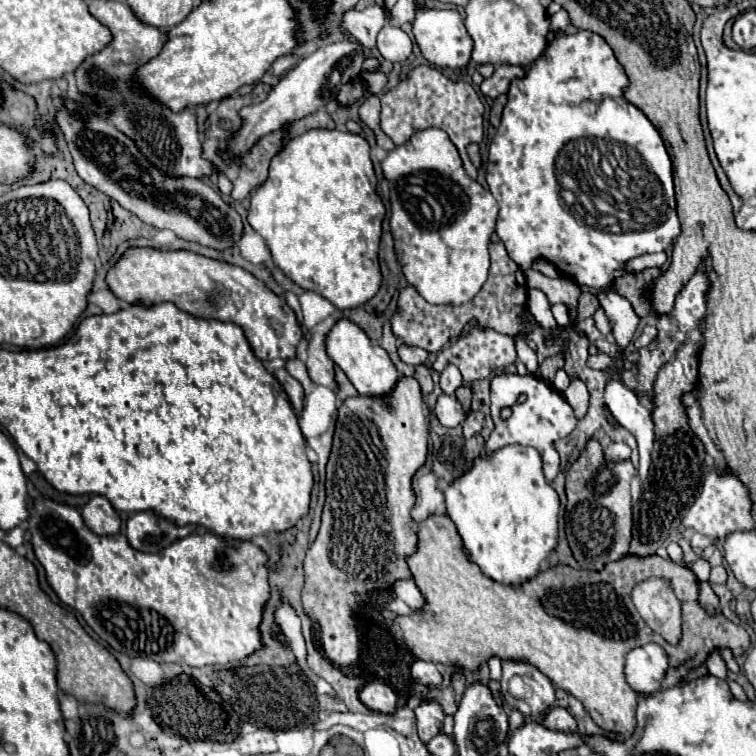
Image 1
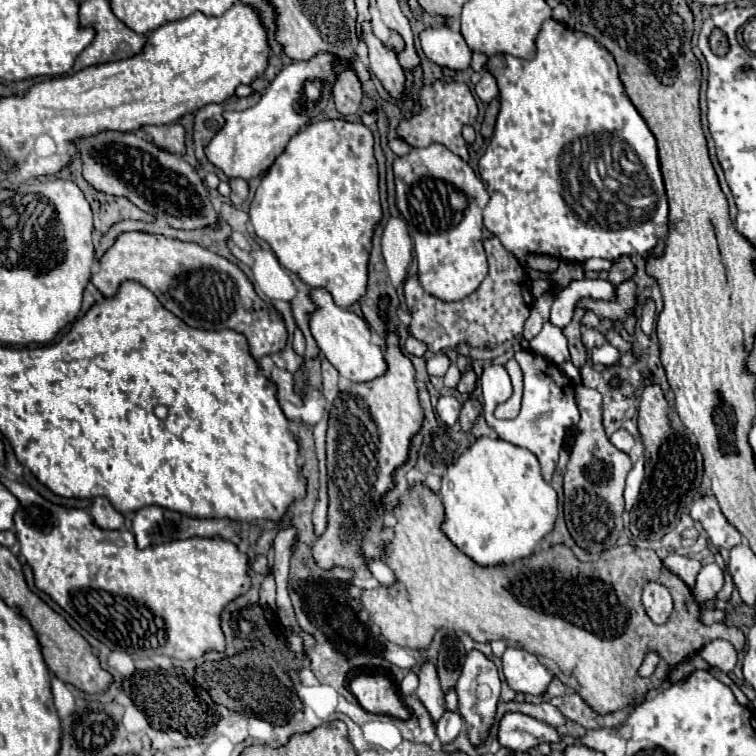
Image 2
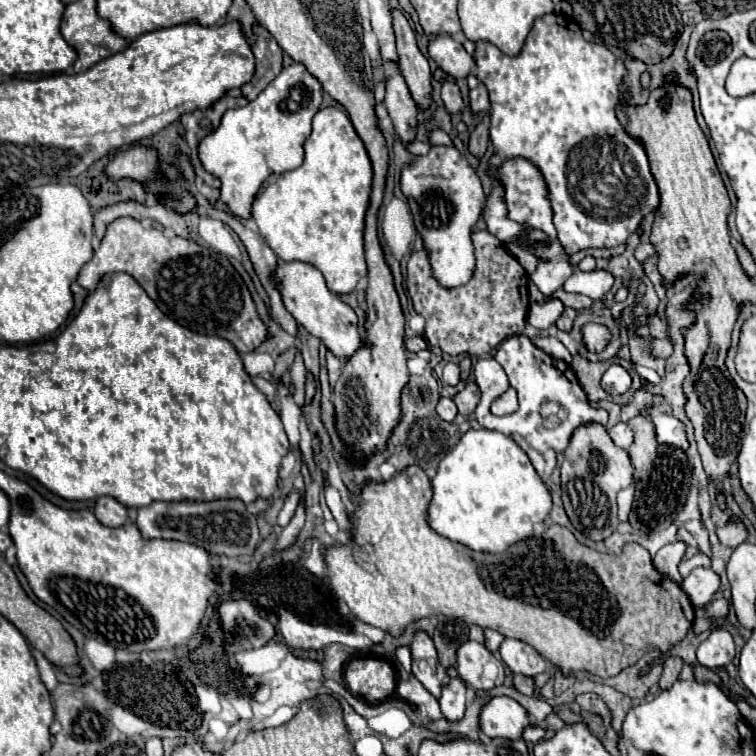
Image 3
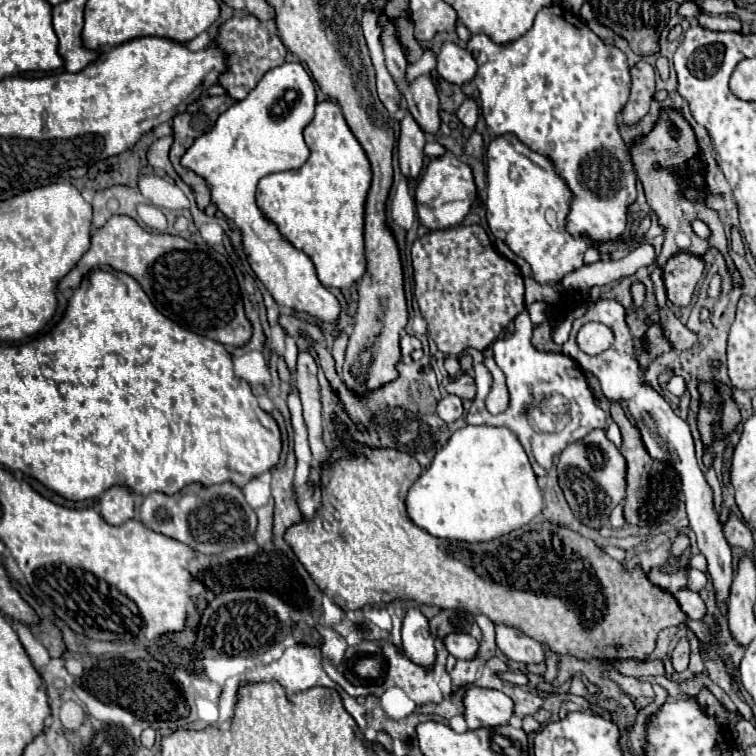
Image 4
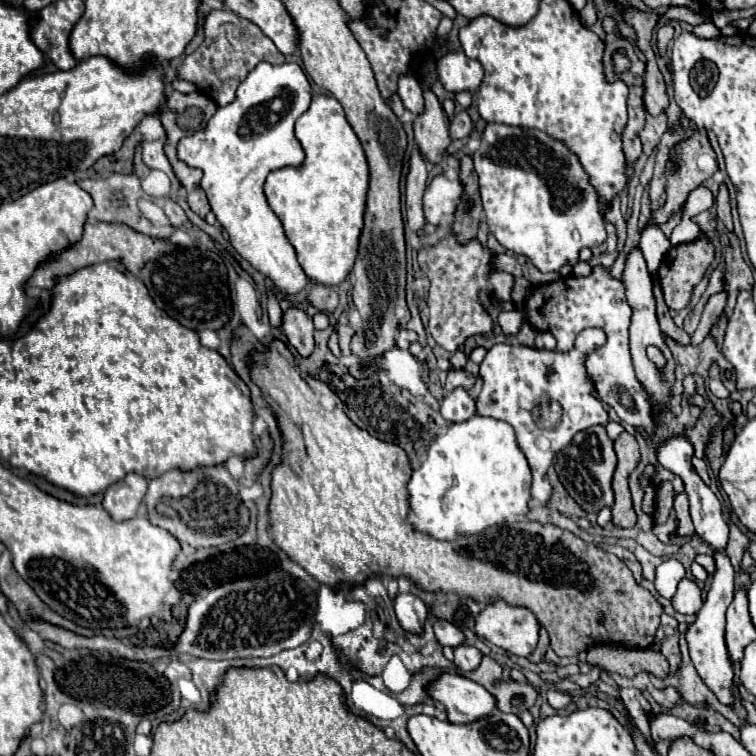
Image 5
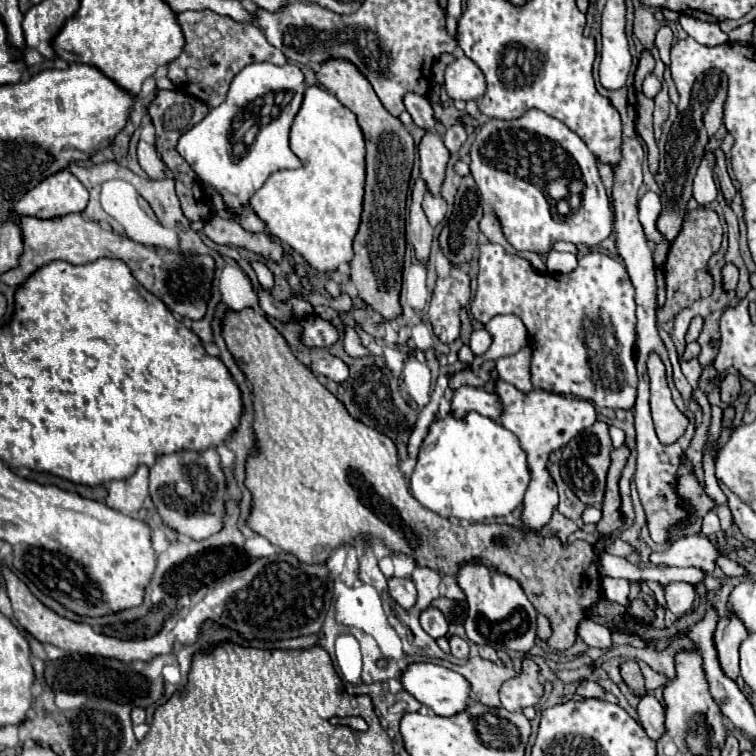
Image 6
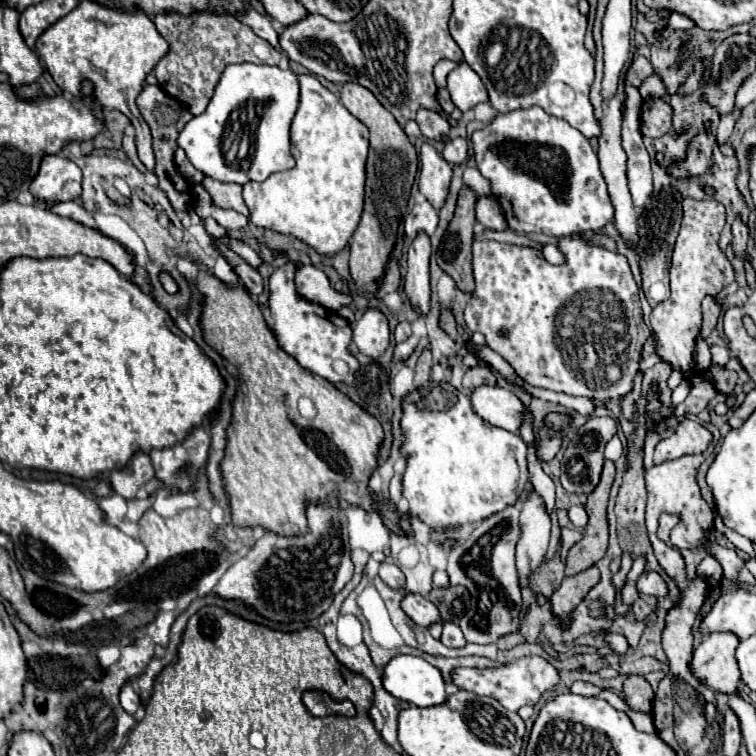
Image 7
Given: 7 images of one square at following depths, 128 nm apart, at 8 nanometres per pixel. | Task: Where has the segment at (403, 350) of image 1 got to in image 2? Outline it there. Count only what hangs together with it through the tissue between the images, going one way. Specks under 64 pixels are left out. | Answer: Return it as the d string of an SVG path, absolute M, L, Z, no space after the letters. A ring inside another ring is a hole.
M410 336L406 342L404 342L404 352L412 354L412 356L426 356L426 344L416 340L414 336Z

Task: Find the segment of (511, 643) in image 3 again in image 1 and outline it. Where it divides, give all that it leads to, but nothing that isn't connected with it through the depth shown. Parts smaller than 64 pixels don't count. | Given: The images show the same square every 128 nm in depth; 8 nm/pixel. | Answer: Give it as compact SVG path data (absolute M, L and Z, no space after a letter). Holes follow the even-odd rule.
M506 660L502 664L502 694L504 694L504 700L506 704L512 708L512 710L518 710L522 716L544 716L552 706L554 706L554 686L552 682L538 670L538 668L532 668L532 664L528 662L512 662L512 660ZM512 676L520 676L528 686L530 686L530 696L524 698L522 702L514 700L508 692L508 680Z

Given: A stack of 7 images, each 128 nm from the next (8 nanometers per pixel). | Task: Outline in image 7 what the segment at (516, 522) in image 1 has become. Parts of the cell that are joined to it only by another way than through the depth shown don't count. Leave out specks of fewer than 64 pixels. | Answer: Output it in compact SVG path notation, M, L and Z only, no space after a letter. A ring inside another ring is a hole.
M450 384L442 385L442 388L456 395L456 402L444 410L418 408L416 404L421 399L420 391L411 392L402 401L402 454L406 458L406 472L402 478L404 498L410 502L410 516L422 520L434 530L490 518L492 514L516 504L529 481L527 446L521 437L480 420L480 416L472 412L470 400L464 392Z

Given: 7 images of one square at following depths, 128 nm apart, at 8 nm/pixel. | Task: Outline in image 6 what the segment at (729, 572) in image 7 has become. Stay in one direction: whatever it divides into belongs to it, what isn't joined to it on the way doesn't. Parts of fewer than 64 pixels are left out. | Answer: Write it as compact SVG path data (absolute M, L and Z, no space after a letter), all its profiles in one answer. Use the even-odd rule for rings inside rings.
M684 536L676 540L666 552L654 552L650 562L668 566L696 566L712 574L716 556L718 550L704 536Z

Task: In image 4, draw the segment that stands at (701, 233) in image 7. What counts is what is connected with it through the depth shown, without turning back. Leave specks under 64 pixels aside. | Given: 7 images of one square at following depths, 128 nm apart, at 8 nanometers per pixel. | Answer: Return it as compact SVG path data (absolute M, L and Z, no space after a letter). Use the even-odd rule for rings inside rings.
M676 254L664 266L668 300L692 300L694 286L704 272L704 262L692 254Z

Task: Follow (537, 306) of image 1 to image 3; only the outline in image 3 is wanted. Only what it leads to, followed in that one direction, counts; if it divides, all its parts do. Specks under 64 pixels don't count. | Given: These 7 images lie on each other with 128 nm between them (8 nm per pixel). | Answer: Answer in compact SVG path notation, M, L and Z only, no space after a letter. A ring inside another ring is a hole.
M534 336L532 342L534 342L540 350L548 352L552 358L564 360L566 364L572 362L572 354L568 352L568 348L566 348L558 338L554 338L554 336Z

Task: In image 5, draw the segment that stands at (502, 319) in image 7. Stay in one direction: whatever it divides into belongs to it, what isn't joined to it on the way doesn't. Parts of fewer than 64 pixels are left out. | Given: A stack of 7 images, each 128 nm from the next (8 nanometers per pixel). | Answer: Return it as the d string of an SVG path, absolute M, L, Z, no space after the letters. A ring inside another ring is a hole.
M494 254L492 266L494 266L494 268L500 268L500 270L504 270L504 272L512 272L514 276L522 276L522 266L518 264L516 258L512 258L512 256L508 256L508 254ZM596 266L592 270L592 276L586 276L586 278L566 276L552 284L532 286L526 296L524 306L528 308L528 318L532 326L536 326L538 330L548 330L556 336L558 340L556 350L560 352L566 352L572 348L574 338L578 336L580 330L588 326L604 328L604 332L608 332L606 344L596 348L586 360L586 368L592 374L598 396L606 404L610 404L618 412L618 416L626 424L634 426L644 438L650 438L654 430L660 428L662 412L654 412L654 406L648 400L648 392L638 382L632 360L630 360L628 326L630 326L632 308L626 302L624 284L620 280L612 278L610 272L604 270L602 266Z

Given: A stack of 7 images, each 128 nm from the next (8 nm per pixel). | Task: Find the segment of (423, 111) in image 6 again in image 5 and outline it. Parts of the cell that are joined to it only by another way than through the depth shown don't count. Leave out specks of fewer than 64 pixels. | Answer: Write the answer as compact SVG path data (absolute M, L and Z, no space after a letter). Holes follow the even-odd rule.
M410 74L398 76L398 94L410 112L416 114L416 112L420 112L420 108L424 108L422 88L414 76L410 76Z

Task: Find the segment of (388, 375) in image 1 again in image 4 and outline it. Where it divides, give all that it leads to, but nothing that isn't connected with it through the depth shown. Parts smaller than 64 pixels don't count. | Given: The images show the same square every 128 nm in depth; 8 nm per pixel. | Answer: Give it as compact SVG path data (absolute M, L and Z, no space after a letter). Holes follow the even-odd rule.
M298 62L282 64L266 72L248 98L220 114L216 126L194 140L192 148L182 156L182 164L208 180L212 202L242 230L248 262L272 298L284 308L308 312L320 322L334 324L340 316L338 298L320 284L312 260L288 244L256 206L260 178L272 172L298 170L308 160L310 150L304 142L304 128L314 118L314 106L316 88L304 66Z

